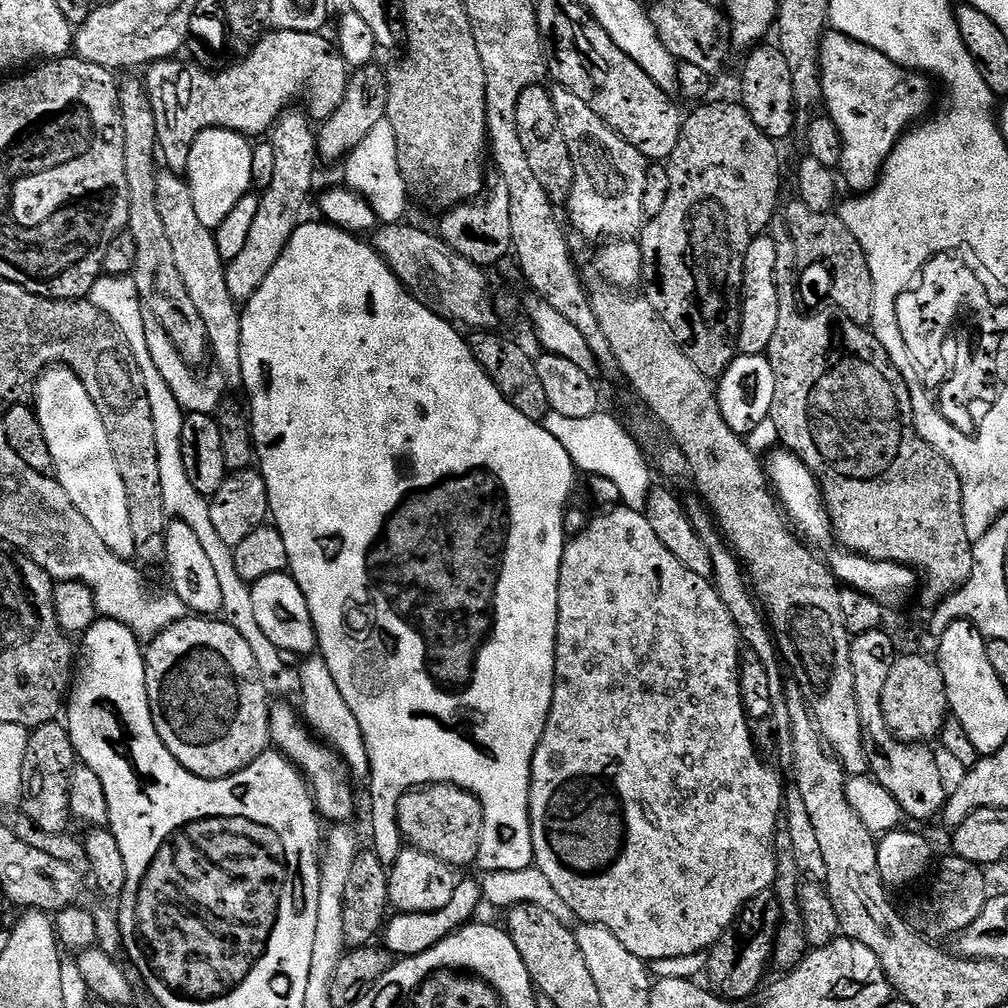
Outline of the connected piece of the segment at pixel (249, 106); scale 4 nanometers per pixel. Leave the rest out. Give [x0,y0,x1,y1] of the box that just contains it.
[146,31,350,174]

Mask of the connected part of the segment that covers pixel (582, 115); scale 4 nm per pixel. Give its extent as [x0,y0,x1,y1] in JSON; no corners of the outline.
[551,86,650,242]

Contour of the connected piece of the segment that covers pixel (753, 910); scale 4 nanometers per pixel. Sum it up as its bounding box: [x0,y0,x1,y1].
[706,891,780,1002]

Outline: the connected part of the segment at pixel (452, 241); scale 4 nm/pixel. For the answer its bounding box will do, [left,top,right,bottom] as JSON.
[438,174,512,270]

